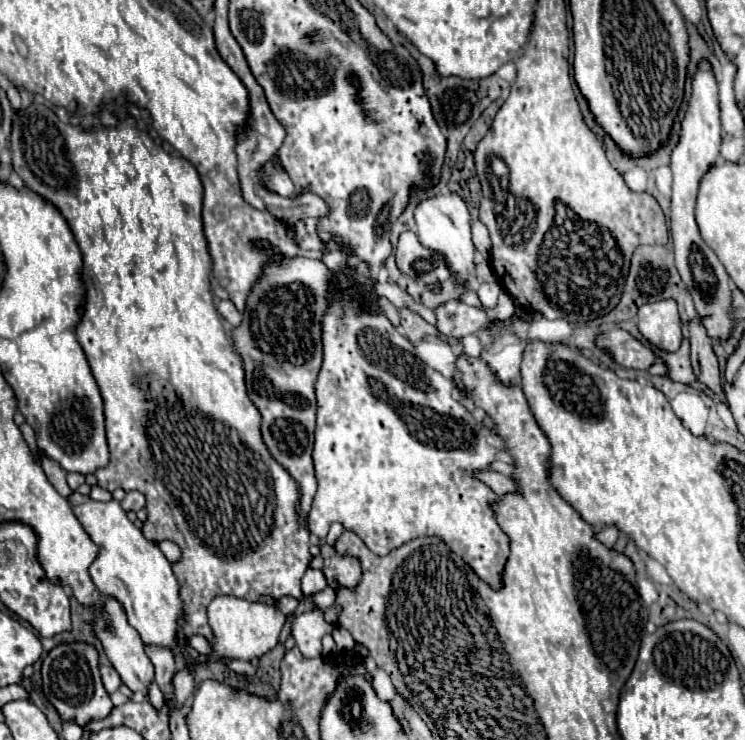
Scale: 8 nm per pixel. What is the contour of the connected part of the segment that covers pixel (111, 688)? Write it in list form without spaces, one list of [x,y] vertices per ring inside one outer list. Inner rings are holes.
[[[101,666],[101,676],[103,676],[103,686],[105,686],[105,690],[107,690],[109,694],[113,694],[113,692],[119,688],[119,684],[121,684],[119,674],[117,674],[111,666]]]

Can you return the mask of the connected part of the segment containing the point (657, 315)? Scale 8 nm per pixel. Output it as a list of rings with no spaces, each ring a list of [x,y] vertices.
[[[659,300],[639,308],[639,330],[657,348],[675,352],[681,346],[681,318],[675,300]]]

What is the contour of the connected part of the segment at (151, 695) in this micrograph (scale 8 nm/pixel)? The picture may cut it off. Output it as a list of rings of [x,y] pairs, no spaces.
[[[151,682],[149,688],[147,688],[147,700],[149,700],[157,710],[163,706],[163,692],[161,692],[161,688],[159,688],[155,682]]]

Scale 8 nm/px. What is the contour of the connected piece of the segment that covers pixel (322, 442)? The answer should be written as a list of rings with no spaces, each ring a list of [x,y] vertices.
[[[337,272],[337,276],[331,280],[331,300],[329,300],[329,306],[327,306],[327,310],[323,314],[323,320],[321,320],[323,364],[321,364],[321,372],[319,372],[317,380],[315,380],[317,428],[315,428],[315,450],[313,450],[315,458],[313,458],[313,462],[315,462],[315,472],[317,472],[319,488],[317,488],[317,494],[313,498],[313,506],[311,506],[311,512],[309,512],[309,530],[311,530],[313,536],[325,538],[327,532],[329,532],[329,526],[333,522],[341,522],[345,526],[345,530],[353,530],[367,544],[367,548],[371,552],[379,554],[379,556],[389,554],[391,550],[403,546],[405,542],[409,542],[413,538],[419,538],[419,536],[439,536],[439,538],[443,538],[443,542],[447,542],[451,546],[451,550],[455,550],[455,554],[459,554],[475,570],[475,574],[479,578],[483,578],[487,584],[499,588],[501,586],[499,574],[503,572],[503,566],[505,566],[505,560],[507,560],[507,554],[509,554],[507,536],[503,534],[503,530],[495,522],[493,510],[489,508],[489,504],[499,500],[499,498],[495,496],[495,492],[491,492],[489,486],[485,486],[483,482],[471,478],[473,470],[483,470],[483,468],[487,468],[493,462],[497,450],[489,448],[485,438],[483,438],[483,448],[485,450],[473,450],[473,448],[477,448],[475,438],[477,438],[477,434],[481,430],[481,424],[471,416],[471,412],[467,408],[463,408],[457,400],[451,398],[451,390],[453,390],[451,380],[443,378],[435,370],[431,370],[431,376],[427,374],[427,366],[421,362],[419,356],[415,356],[413,344],[393,328],[393,324],[385,318],[385,314],[381,314],[381,312],[367,312],[363,308],[365,304],[369,304],[373,300],[375,300],[373,290],[369,286],[361,284],[351,274]]]

